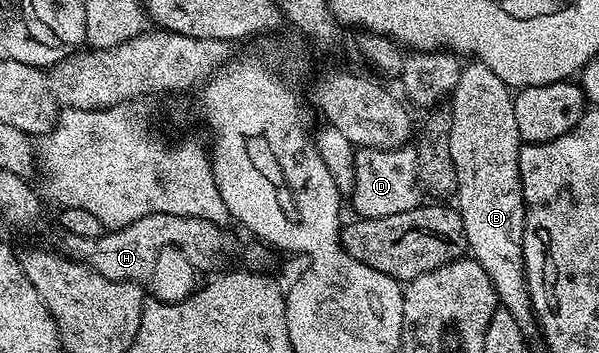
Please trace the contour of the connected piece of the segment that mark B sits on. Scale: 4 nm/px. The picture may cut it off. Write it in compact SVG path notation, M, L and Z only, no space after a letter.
M469 61L462 66L461 76L451 96L451 161L455 161L457 193L455 206L463 217L463 229L469 242L468 254L491 277L497 291L500 306L519 321L519 329L527 337L538 334L537 316L533 314L533 302L525 283L525 258L523 257L523 233L525 232L525 198L519 177L519 153L523 146L519 137L519 124L515 121L514 92L506 87L487 65Z

